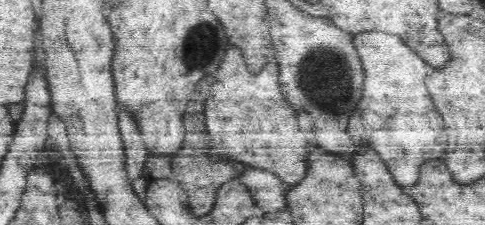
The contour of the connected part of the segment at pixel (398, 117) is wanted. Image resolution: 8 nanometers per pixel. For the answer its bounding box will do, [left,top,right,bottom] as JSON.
[348,31,446,185]

